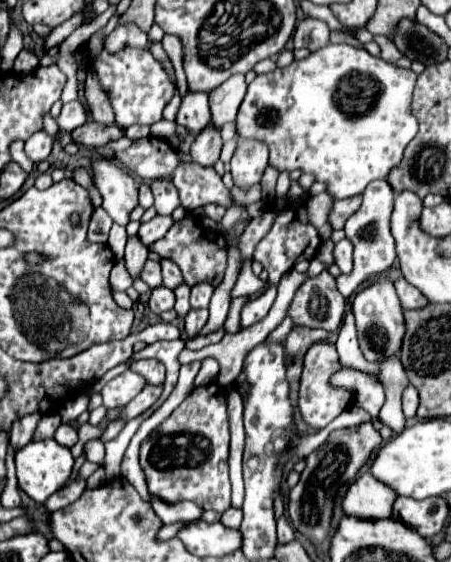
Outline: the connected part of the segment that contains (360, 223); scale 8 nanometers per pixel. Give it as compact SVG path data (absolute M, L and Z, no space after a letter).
M388 179L372 181L368 189L362 193L360 209L344 225L346 237L350 237L350 241L354 243L354 271L350 275L341 274L338 277L338 289L346 299L364 279L390 269L390 265L396 259L396 247L390 233L392 201L394 201L394 189L388 185Z

